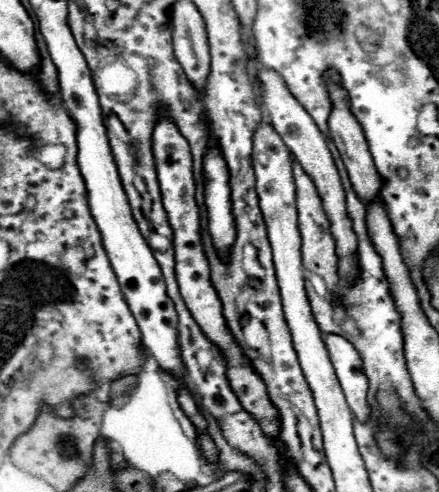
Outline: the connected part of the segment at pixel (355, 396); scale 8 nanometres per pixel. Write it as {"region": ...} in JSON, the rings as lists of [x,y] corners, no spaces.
{"region":[[[326,334],[324,342],[354,418],[358,422],[366,422],[372,410],[368,404],[368,378],[362,370],[362,358],[358,350],[352,342],[338,334]]]}

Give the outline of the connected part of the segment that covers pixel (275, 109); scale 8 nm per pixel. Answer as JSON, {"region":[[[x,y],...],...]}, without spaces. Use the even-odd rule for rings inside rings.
{"region":[[[258,68],[258,80],[264,86],[262,106],[264,106],[264,112],[268,112],[268,120],[272,124],[272,128],[280,134],[284,144],[290,148],[290,152],[300,162],[304,172],[312,178],[312,182],[314,182],[314,186],[318,190],[318,196],[322,200],[322,208],[324,208],[324,212],[328,216],[328,222],[330,222],[330,232],[332,232],[334,242],[336,242],[338,274],[348,286],[352,286],[356,282],[358,274],[360,274],[358,256],[356,256],[358,240],[356,240],[356,234],[352,230],[352,220],[348,218],[348,212],[346,212],[346,194],[344,194],[344,188],[342,188],[342,182],[340,182],[334,158],[332,158],[332,154],[328,150],[328,144],[326,144],[322,132],[316,128],[316,122],[296,102],[296,98],[288,92],[284,80],[276,72],[266,70],[266,68]]]}

